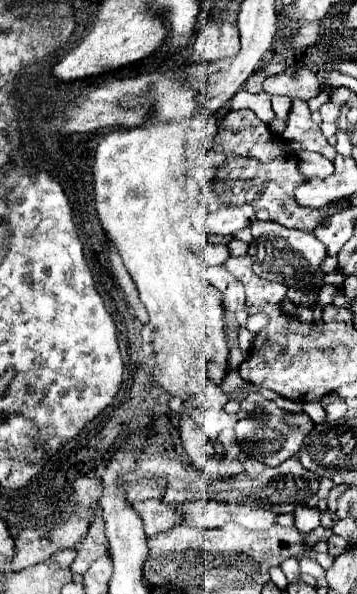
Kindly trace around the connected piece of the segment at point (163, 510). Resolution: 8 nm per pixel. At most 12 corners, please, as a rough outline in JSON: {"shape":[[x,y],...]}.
{"shape":[[164,500],[134,502],[146,536],[184,524],[176,504]]}

